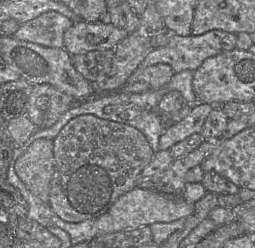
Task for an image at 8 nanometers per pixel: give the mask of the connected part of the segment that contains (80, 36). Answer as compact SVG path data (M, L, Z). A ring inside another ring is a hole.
M101 21L74 23L64 34L64 48L77 55L95 50L114 49L115 46L129 34L112 24Z

